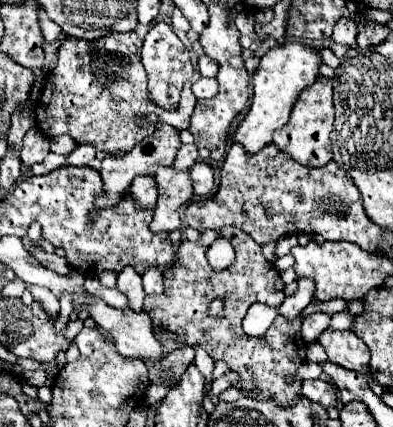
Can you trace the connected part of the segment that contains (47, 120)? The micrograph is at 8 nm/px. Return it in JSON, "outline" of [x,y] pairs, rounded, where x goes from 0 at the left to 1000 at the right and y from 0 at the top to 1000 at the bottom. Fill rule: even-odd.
{"outline":[[[354,54],[349,68],[328,77],[282,77],[247,96],[170,87],[150,110],[145,157],[120,176],[99,251],[89,255],[99,302],[125,326],[165,311],[201,340],[232,335],[247,354],[272,358],[328,358],[410,288],[425,288],[450,307],[476,302],[501,241],[486,204],[511,176],[501,164],[471,194],[450,260],[420,260],[389,246],[374,232],[374,171],[359,152],[359,110],[379,68],[384,54]],[[344,274],[364,274],[364,283],[344,288]]]}

